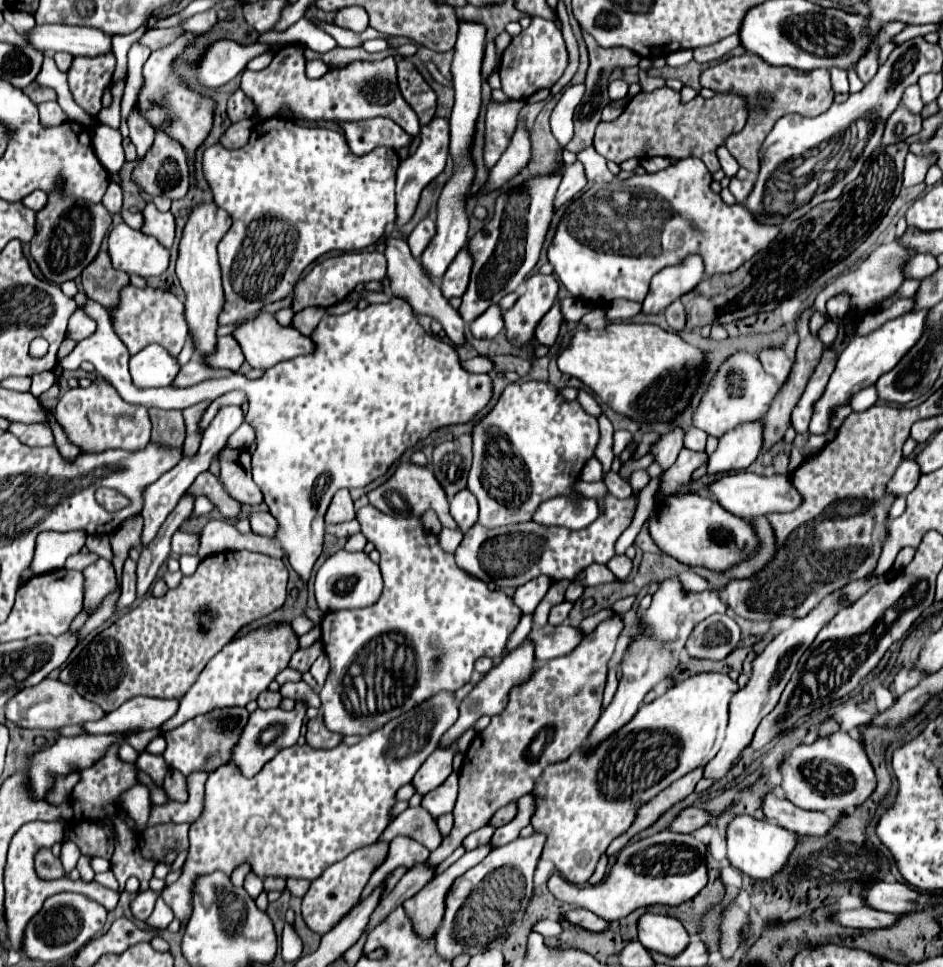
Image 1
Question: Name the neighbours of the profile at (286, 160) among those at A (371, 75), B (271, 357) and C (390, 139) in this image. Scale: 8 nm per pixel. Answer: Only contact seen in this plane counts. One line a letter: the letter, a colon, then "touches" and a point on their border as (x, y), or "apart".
A: touches (267, 118)
B: touches (244, 319)
C: touches (366, 152)

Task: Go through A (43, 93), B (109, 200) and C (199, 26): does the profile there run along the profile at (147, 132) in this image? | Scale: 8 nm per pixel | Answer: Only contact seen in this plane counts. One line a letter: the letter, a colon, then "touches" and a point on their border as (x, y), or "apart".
A: apart
B: apart
C: apart

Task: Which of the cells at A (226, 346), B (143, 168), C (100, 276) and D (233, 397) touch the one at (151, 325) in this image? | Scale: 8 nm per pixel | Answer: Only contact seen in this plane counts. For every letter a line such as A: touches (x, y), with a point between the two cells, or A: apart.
A: apart
B: apart
C: touches (118, 297)
D: apart

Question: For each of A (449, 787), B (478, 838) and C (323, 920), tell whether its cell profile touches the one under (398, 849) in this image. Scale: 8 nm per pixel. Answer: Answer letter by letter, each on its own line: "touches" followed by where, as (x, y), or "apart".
A: apart
B: apart
C: touches (372, 873)

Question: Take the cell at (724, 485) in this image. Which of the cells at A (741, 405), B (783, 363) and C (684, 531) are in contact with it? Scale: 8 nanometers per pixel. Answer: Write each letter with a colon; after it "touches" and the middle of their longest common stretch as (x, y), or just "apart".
A: apart
B: apart
C: touches (732, 512)

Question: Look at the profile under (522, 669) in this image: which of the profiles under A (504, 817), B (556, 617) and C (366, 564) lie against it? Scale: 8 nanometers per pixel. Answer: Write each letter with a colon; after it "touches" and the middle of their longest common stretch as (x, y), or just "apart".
A: apart
B: apart
C: apart

